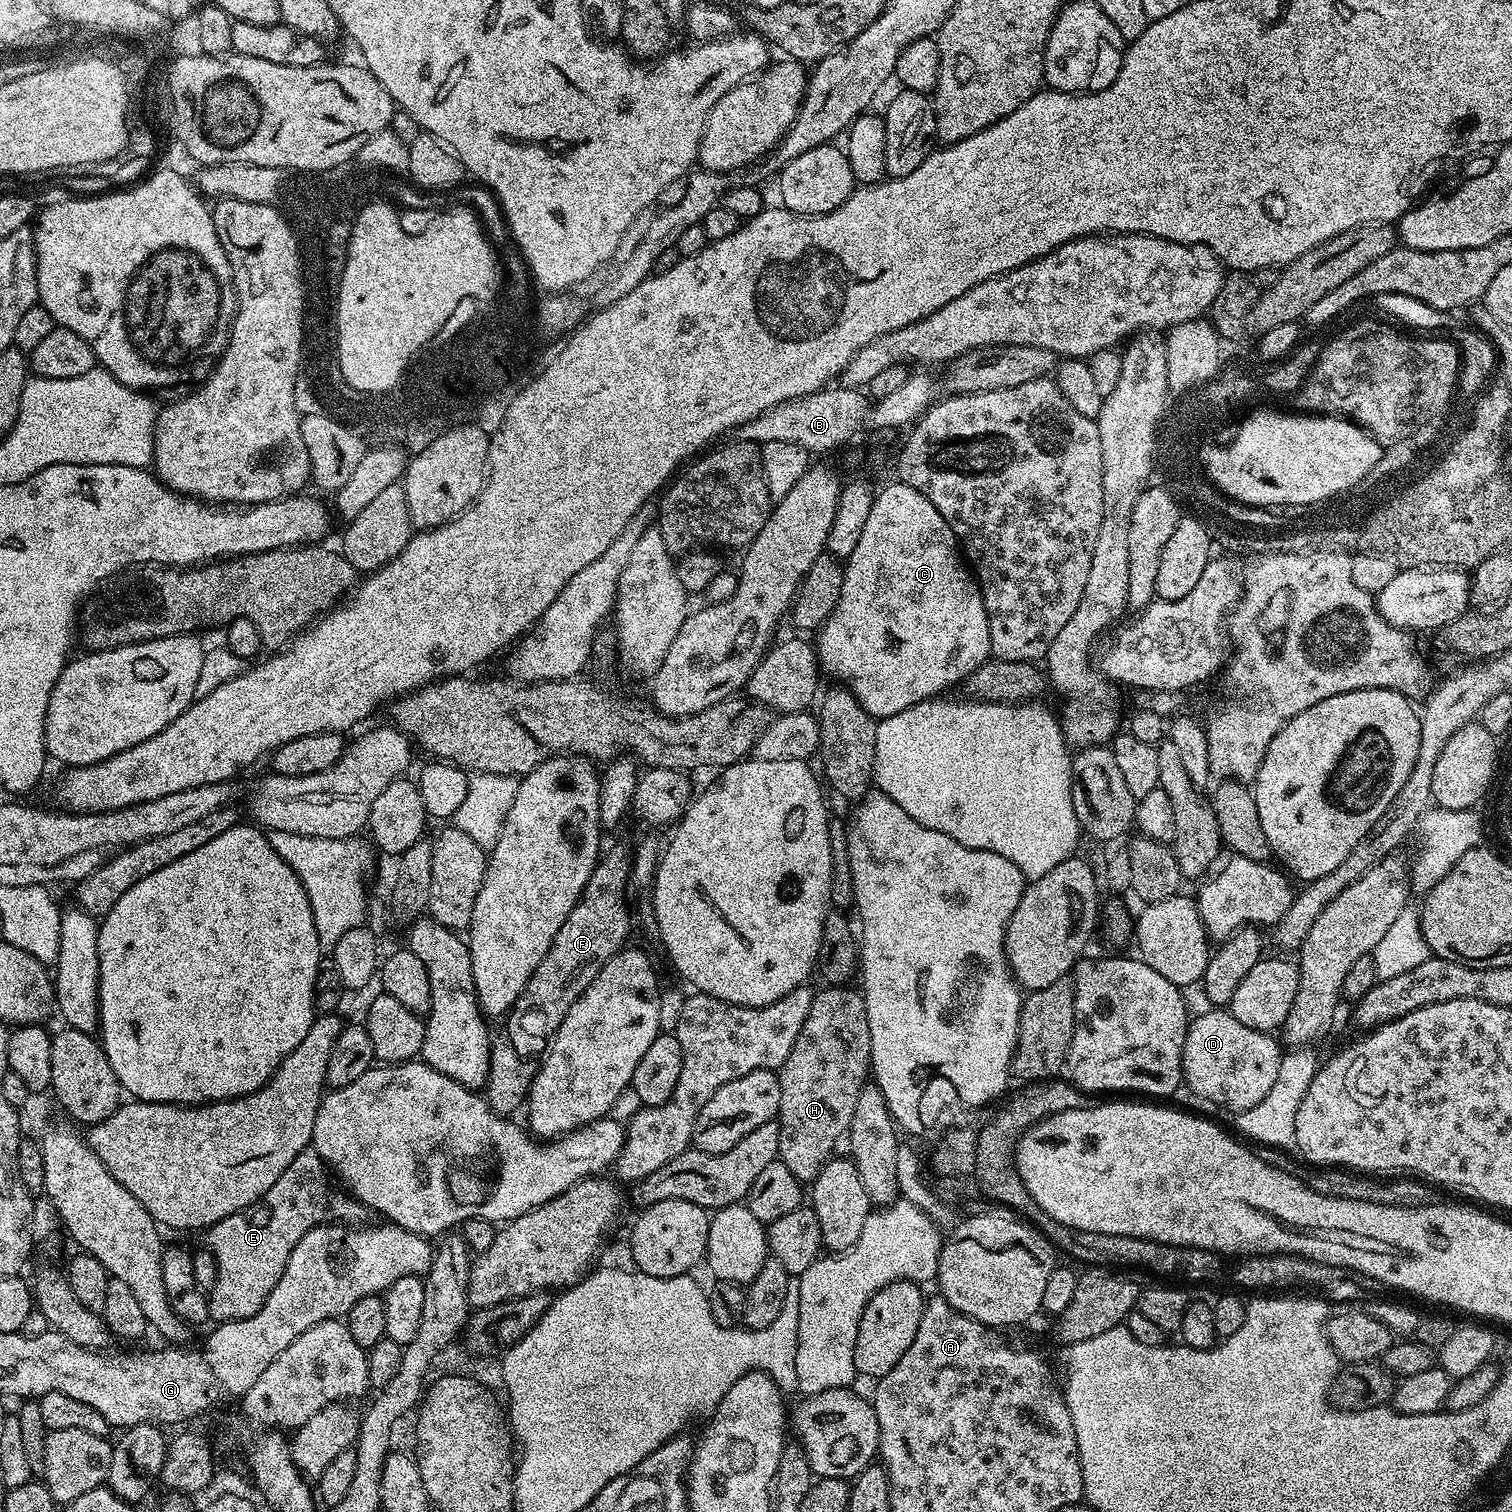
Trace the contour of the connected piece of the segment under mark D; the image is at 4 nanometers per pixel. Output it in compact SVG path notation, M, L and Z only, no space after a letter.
M1208 1011L1212 1012L1204 1012L1189 1023L1182 1054L1183 1083L1194 1095L1239 1114L1258 1106L1270 1094L1270 1086L1278 1078L1282 1044L1275 1035L1242 1026L1231 1011Z

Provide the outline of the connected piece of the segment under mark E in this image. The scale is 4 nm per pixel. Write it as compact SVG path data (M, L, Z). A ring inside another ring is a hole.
M304 1148L302 1154L286 1166L282 1178L278 1178L258 1202L230 1214L230 1218L222 1218L222 1222L207 1229L206 1244L218 1262L218 1282L214 1282L214 1290L208 1296L209 1317L223 1322L245 1320L258 1314L262 1302L270 1298L270 1290L278 1286L278 1278L282 1278L286 1262L290 1262L290 1250L302 1242L302 1234L323 1224L360 1226L367 1221L364 1220L367 1216L370 1216L367 1206L353 1200L333 1183L316 1149Z

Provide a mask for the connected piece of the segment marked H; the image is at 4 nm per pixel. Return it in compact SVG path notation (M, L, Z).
M824 986L821 992L817 991L812 997L812 1005L810 1006L810 1014L806 1014L806 1022L802 1022L802 1030L798 1034L798 1038L794 1042L794 1050L790 1050L790 1058L786 1058L786 1062L778 1069L780 1078L780 1089L782 1090L782 1102L780 1103L780 1115L778 1123L780 1126L780 1159L786 1166L790 1166L790 1174L794 1174L794 1178L798 1178L801 1182L811 1182L815 1180L816 1175L824 1169L824 1165L828 1163L832 1152L836 1148L836 1143L845 1139L850 1122L854 1118L854 1105L858 1102L858 1094L862 1094L862 1086L869 1083L870 1069L872 1066L872 1043L870 1042L870 1022L866 1014L866 1006L864 1005L864 997L859 991L855 992L852 986Z

